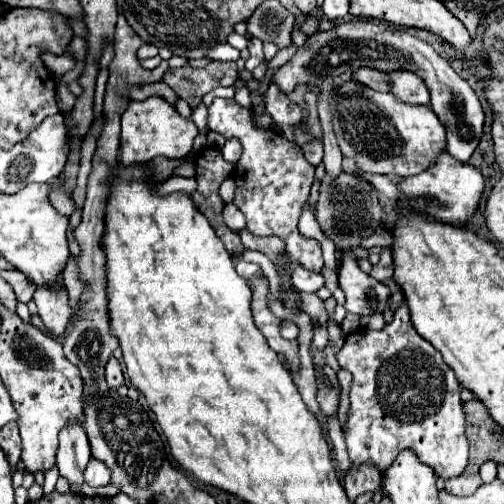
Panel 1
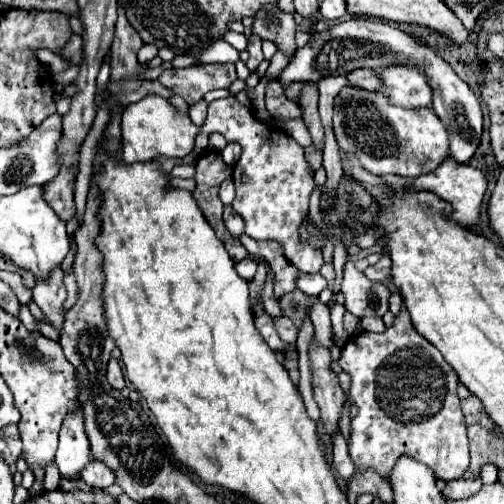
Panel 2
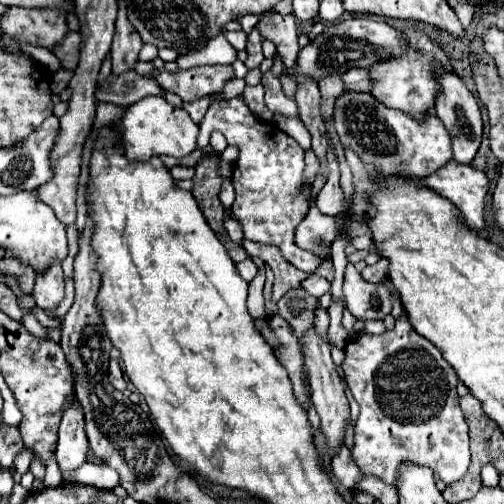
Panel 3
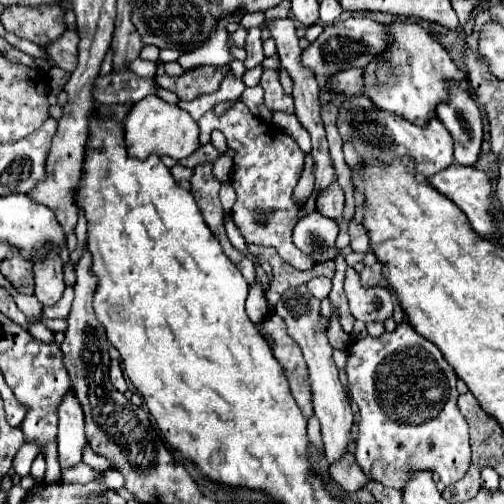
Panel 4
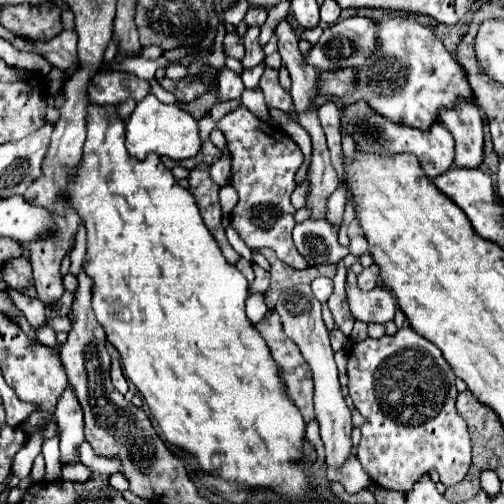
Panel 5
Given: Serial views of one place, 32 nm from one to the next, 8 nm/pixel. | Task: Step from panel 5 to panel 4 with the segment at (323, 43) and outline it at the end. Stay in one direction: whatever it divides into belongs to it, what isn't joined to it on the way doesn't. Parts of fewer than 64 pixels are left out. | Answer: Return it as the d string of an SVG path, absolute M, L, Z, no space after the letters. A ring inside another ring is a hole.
M348 18L326 26L320 38L314 44L310 44L308 50L302 52L302 60L306 68L312 68L316 72L316 76L330 76L346 68L364 68L364 64L368 64L372 56L380 54L384 46L386 36L382 24L370 18Z

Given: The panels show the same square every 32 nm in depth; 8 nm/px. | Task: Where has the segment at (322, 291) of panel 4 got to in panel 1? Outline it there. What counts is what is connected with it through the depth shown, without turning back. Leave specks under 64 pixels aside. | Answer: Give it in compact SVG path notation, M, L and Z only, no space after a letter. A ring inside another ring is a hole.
M282 254L282 256L284 256L284 264L288 264L288 268L292 268L292 276L294 276L292 282L298 292L318 292L324 286L324 278L320 274L298 268L298 264L292 264L286 254Z

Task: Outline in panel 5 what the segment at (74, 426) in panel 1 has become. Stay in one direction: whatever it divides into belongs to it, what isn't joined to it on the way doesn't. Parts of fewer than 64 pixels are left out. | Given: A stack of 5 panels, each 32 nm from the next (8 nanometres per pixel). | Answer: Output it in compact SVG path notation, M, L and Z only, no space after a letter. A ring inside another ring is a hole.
M68 386L56 404L56 422L60 428L60 452L62 452L62 464L76 462L76 448L80 442L84 442L84 420L82 420L82 408L76 400L76 394L72 392L72 386Z

